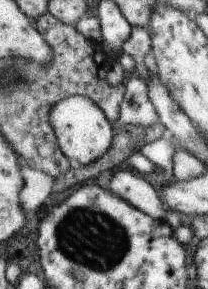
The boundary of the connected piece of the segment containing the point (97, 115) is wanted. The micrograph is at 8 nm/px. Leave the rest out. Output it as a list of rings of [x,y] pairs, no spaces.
[[[70,95],[62,97],[48,109],[48,125],[54,133],[59,151],[73,165],[88,165],[102,157],[112,143],[113,125],[108,123],[100,107],[86,97]]]

